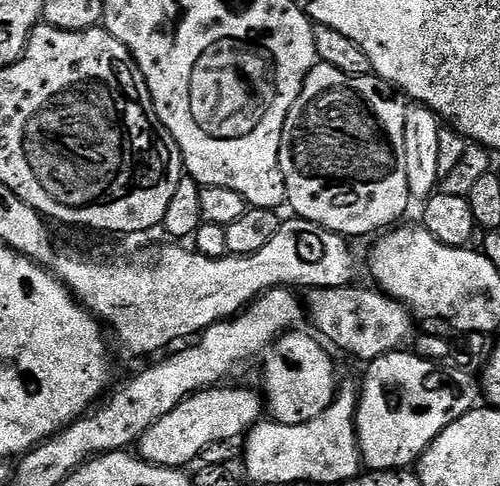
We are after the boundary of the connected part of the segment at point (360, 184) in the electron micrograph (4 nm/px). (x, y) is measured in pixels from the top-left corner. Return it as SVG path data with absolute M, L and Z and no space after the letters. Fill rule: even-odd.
M316 64L307 73L305 84L293 104L289 108L289 116L285 120L285 128L281 136L281 152L279 153L279 167L285 176L285 188L287 189L286 205L291 206L290 213L296 218L304 218L321 228L325 228L334 234L342 234L348 240L363 238L366 234L371 234L374 230L378 232L386 231L394 227L400 221L399 217L407 210L407 205L413 202L409 192L409 182L405 180L405 116L409 102L406 97L401 96L390 82L378 76L368 76L366 78L354 78L345 72L337 72L337 68Z

